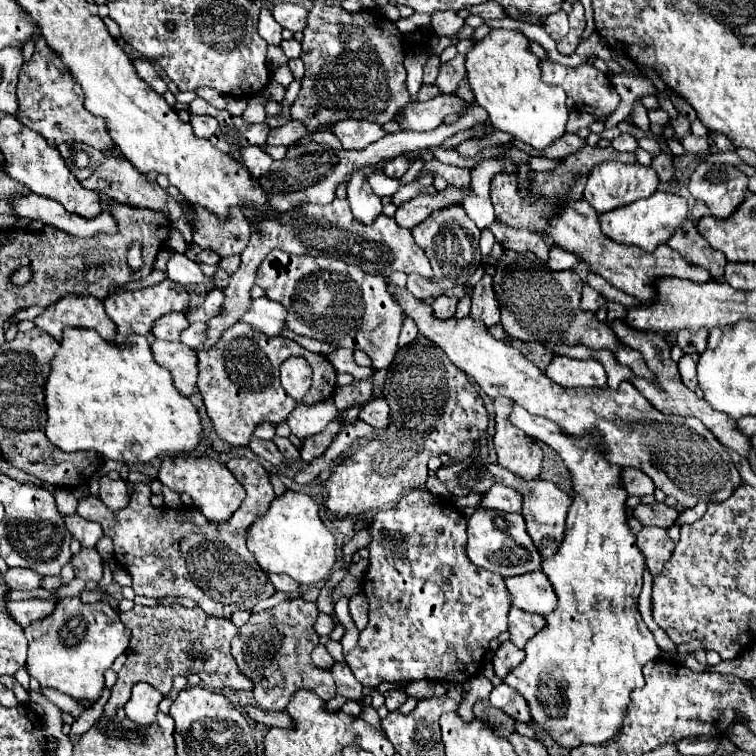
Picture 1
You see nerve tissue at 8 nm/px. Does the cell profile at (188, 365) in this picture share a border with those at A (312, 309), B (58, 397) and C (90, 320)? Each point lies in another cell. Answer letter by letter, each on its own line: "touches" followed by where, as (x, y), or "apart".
A: apart
B: touches (166, 369)
C: apart

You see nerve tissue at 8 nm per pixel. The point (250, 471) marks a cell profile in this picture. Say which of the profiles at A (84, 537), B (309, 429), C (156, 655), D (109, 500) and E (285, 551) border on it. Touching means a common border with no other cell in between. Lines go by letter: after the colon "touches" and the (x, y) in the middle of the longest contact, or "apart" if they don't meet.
A: touches (91, 521)
B: apart
C: touches (210, 614)
D: touches (109, 507)
E: touches (245, 538)

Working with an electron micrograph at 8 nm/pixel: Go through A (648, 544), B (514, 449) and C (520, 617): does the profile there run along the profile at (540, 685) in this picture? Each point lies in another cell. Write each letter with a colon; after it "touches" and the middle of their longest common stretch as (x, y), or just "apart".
A: touches (640, 551)
B: touches (519, 427)
C: touches (536, 632)

